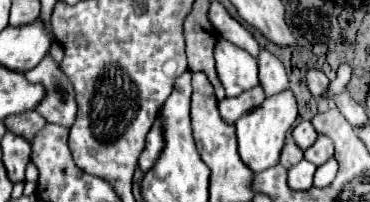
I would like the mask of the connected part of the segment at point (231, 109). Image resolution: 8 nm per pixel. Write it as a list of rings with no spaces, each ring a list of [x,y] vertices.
[[[255,86],[253,90],[237,96],[237,98],[225,98],[223,102],[218,102],[218,110],[221,118],[227,124],[235,124],[237,118],[241,118],[245,112],[251,112],[253,108],[257,108],[259,104],[263,104],[265,94],[261,86]]]

